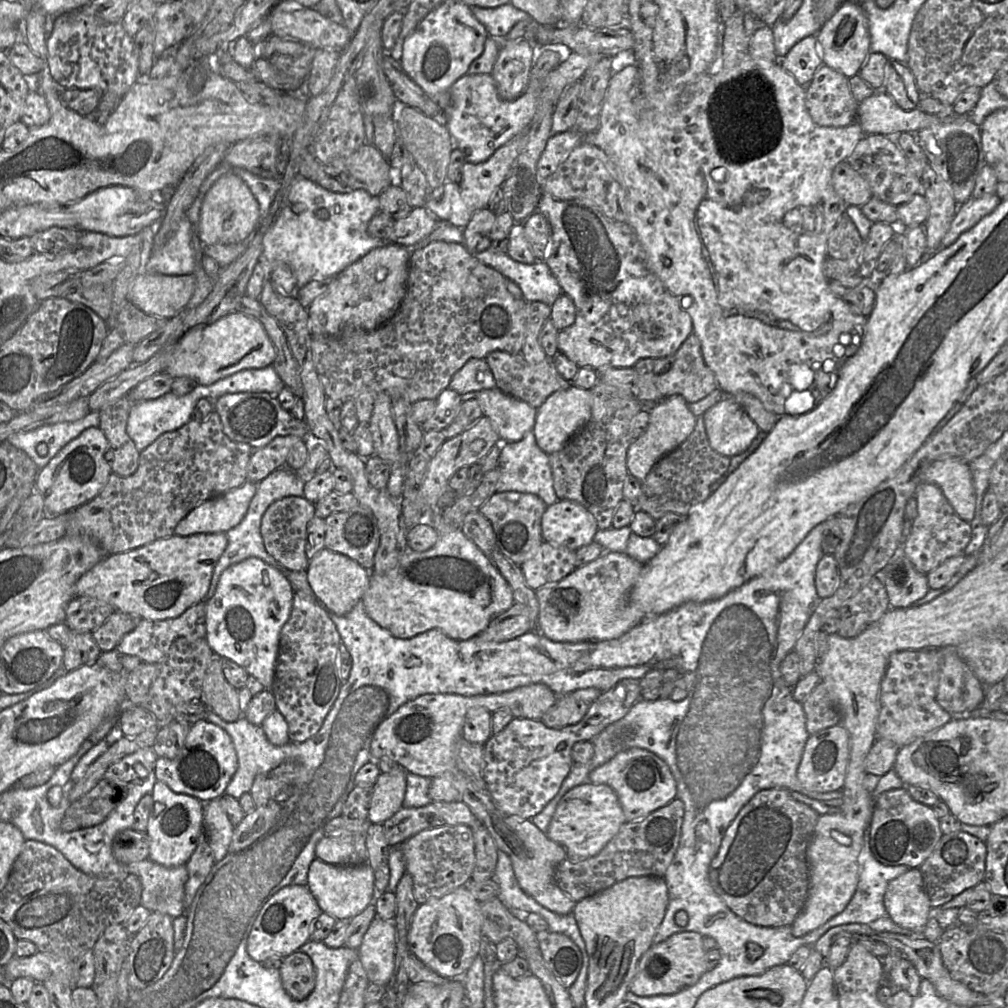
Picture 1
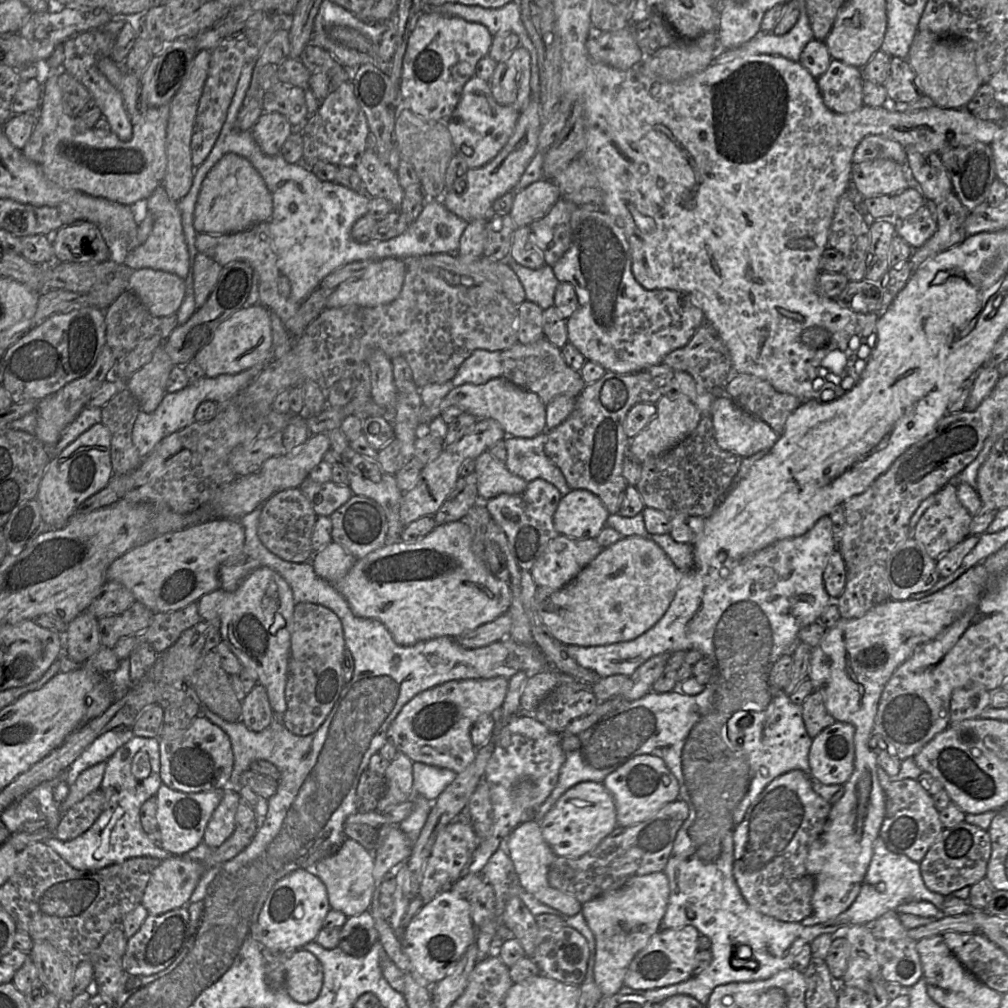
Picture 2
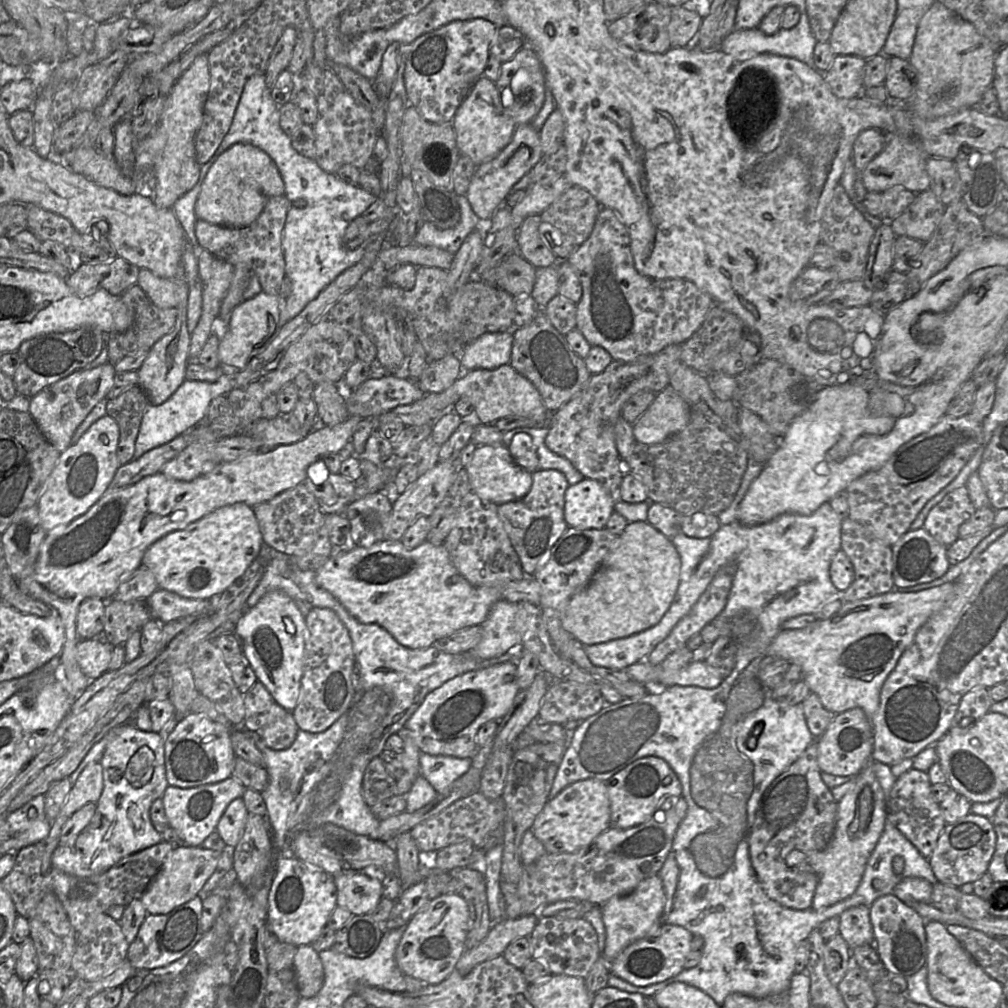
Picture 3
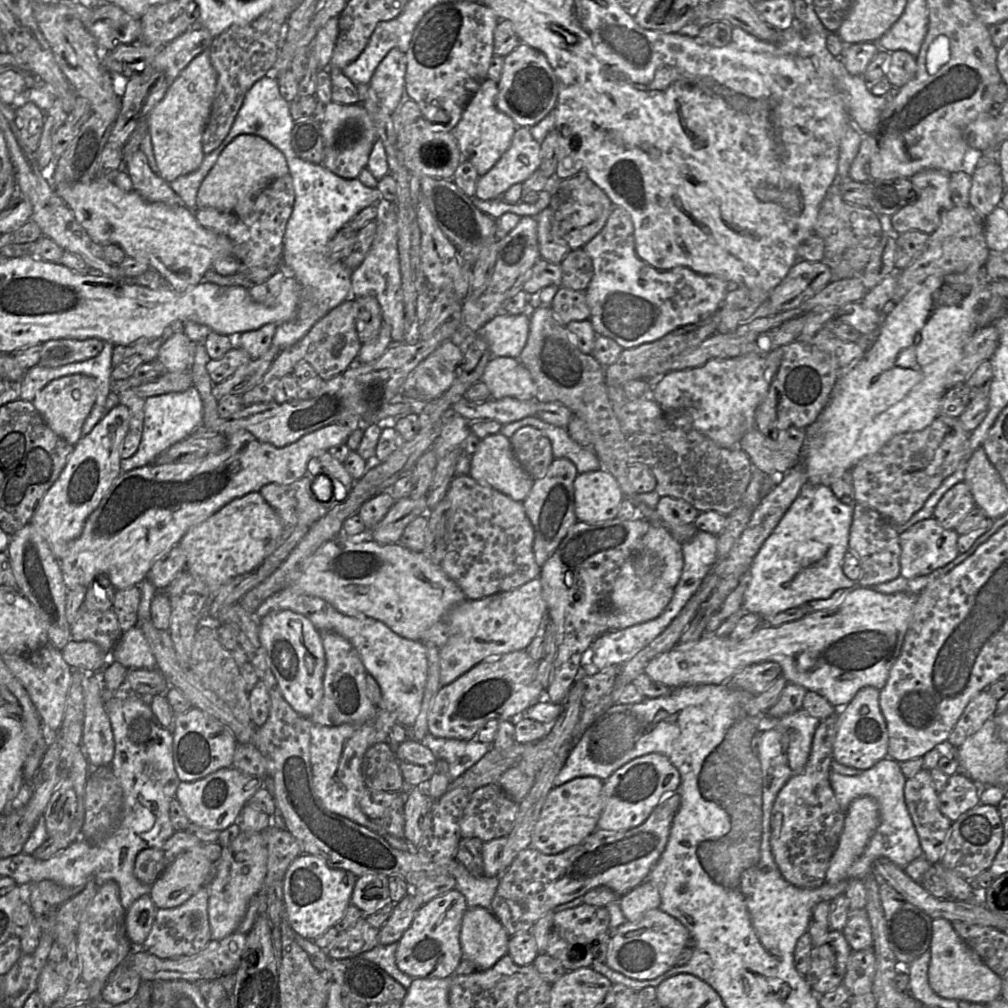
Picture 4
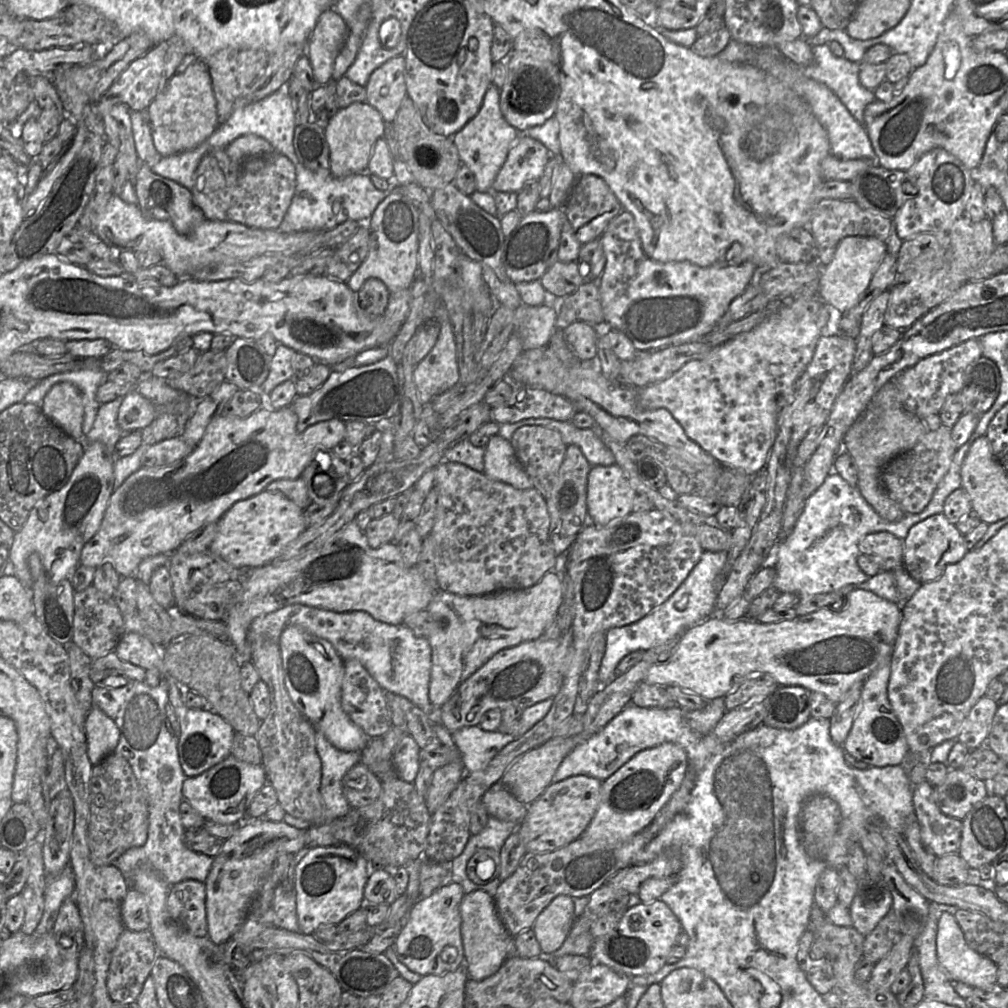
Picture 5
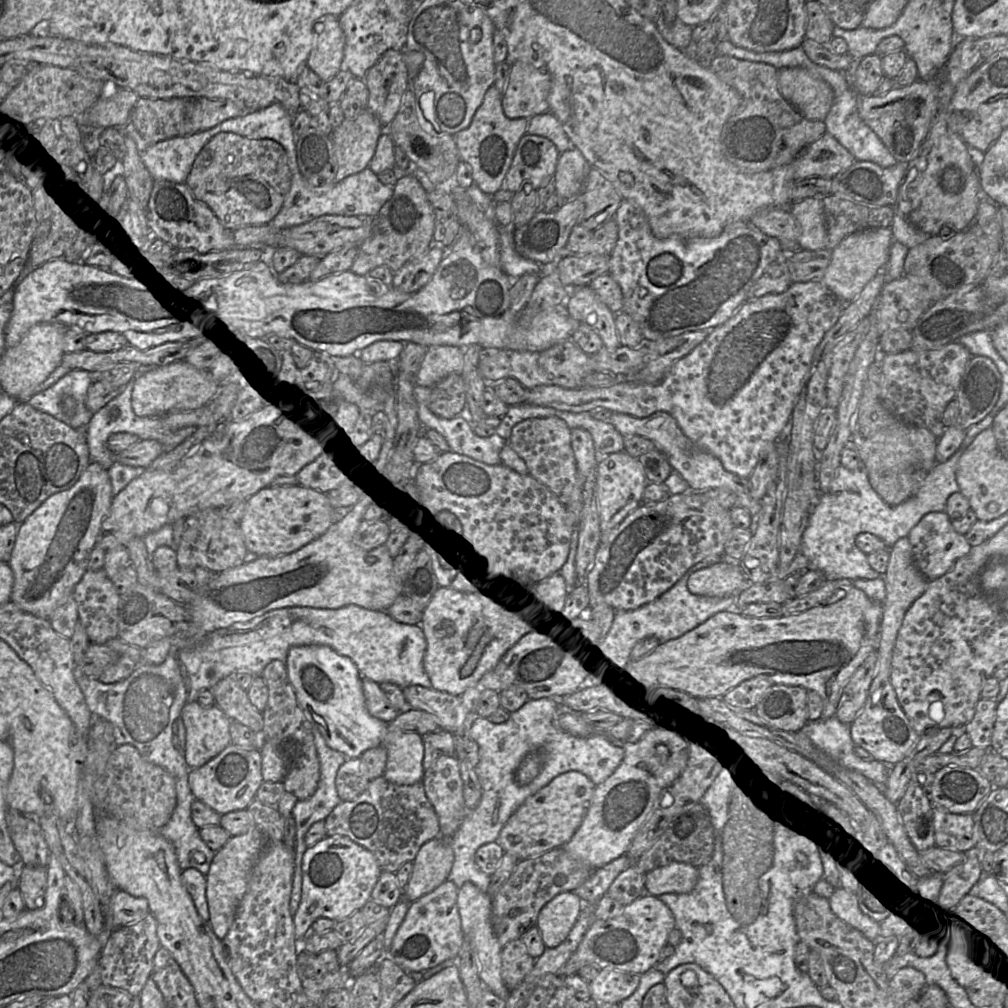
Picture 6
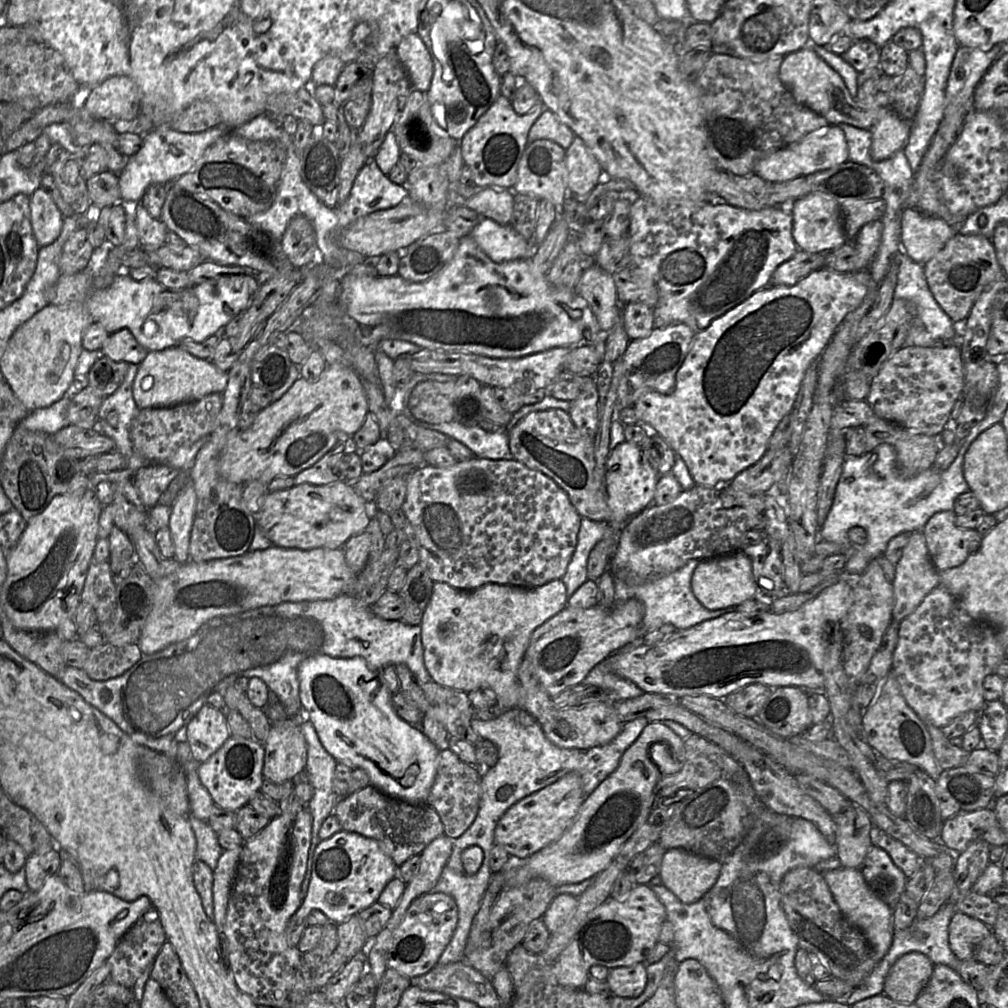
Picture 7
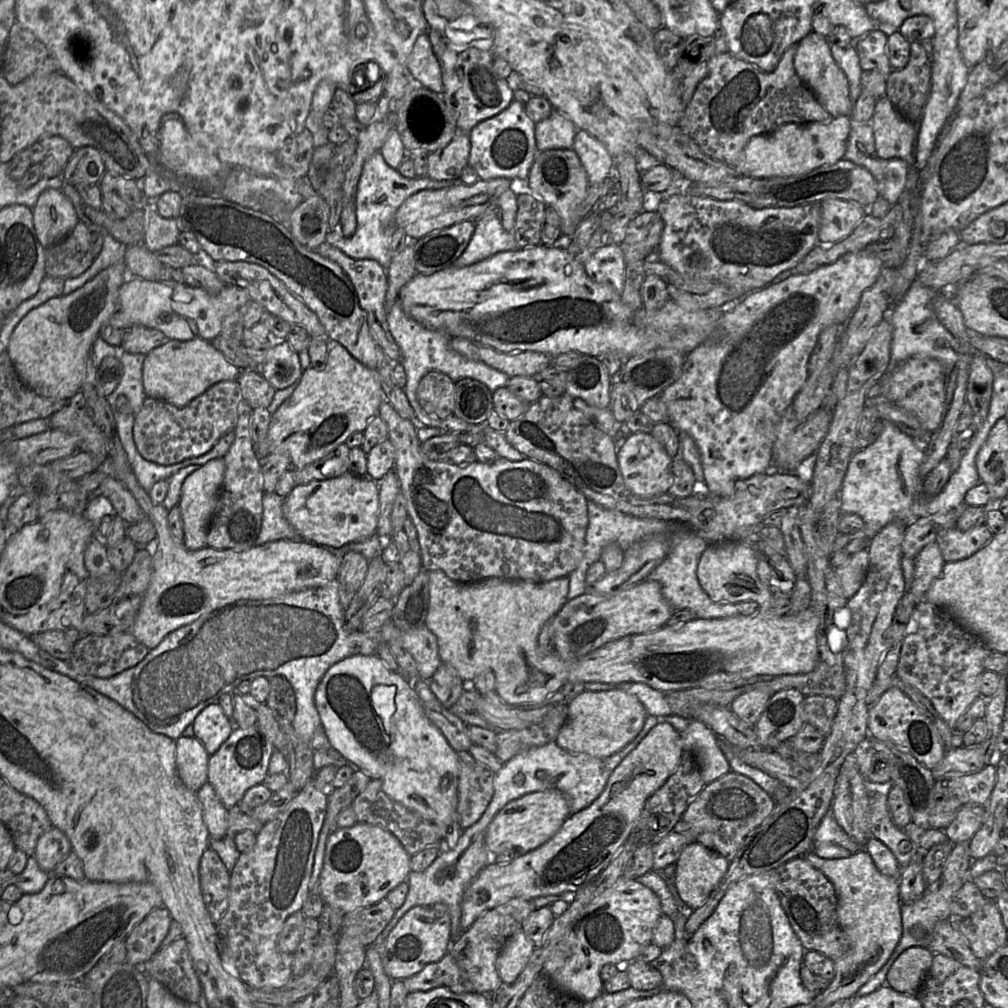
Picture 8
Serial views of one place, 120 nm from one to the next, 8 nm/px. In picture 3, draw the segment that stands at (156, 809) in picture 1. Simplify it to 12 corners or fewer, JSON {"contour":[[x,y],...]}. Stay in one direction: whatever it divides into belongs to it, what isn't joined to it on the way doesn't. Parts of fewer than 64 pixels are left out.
{"contour":[[233,777],[166,788],[161,799],[181,842],[199,847],[246,788]]}

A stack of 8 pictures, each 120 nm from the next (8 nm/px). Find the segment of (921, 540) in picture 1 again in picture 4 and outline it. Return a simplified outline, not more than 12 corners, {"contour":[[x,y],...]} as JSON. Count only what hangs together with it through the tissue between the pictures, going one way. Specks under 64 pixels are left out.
{"contour":[[968,485],[951,487],[933,518],[948,530],[976,504]]}

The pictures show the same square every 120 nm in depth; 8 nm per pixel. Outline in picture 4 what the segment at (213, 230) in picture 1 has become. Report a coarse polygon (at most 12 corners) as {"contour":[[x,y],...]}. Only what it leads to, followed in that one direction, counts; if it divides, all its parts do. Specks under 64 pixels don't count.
{"contour":[[238,135],[203,180],[197,209],[248,216],[289,173],[261,136]]}

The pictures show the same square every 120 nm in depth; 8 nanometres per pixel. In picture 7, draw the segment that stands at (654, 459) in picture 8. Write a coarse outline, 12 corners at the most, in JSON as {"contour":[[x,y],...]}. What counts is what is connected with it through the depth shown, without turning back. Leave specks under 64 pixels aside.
{"contour":[[624,441],[605,464],[612,518],[621,530],[653,504],[659,477]]}

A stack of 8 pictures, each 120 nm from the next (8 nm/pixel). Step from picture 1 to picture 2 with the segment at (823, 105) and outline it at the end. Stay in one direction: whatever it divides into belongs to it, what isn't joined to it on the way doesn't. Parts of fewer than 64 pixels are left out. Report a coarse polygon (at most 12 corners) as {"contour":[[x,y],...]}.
{"contour":[[831,59],[817,79],[825,106],[863,105],[862,69]]}

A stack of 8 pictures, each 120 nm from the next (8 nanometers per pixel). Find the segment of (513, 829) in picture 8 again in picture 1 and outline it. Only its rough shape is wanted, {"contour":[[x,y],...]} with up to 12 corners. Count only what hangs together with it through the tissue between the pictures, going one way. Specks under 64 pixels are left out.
{"contour":[[586,782],[562,797],[546,835],[578,862],[625,823],[615,791]]}

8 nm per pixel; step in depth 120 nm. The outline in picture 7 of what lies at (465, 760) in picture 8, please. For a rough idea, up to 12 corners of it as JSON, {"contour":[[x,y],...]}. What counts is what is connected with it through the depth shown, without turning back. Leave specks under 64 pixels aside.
{"contour":[[440,751],[427,804],[454,840],[479,810],[482,770]]}

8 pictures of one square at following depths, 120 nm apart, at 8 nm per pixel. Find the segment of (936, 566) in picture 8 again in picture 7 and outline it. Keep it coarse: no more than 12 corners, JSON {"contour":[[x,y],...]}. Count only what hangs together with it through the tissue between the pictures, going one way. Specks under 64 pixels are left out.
{"contour":[[922,531],[895,565],[892,620],[902,622],[939,583]]}

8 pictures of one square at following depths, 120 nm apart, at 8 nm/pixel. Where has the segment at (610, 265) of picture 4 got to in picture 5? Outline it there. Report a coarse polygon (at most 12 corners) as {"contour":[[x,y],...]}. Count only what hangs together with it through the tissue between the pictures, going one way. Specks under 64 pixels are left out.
{"contour":[[622,209],[600,236],[604,327],[699,340],[756,265],[662,263]]}

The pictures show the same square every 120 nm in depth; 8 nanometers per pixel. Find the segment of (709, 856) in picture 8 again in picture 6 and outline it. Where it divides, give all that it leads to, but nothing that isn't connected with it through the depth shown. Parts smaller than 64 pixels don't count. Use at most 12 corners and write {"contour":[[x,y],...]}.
{"contour":[[672,862],[646,873],[653,896],[690,893],[698,867]]}

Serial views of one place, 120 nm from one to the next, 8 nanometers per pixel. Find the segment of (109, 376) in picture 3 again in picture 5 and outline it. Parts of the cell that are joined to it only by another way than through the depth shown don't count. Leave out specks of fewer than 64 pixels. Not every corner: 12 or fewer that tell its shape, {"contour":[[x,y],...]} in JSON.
{"contour":[[55,384],[41,411],[84,442],[83,398],[74,384]]}

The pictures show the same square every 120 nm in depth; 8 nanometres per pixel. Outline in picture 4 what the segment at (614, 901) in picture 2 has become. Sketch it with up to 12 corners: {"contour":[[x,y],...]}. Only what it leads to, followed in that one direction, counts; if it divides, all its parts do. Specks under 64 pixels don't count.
{"contour":[[646,879],[618,903],[626,921],[659,908],[655,884]]}

